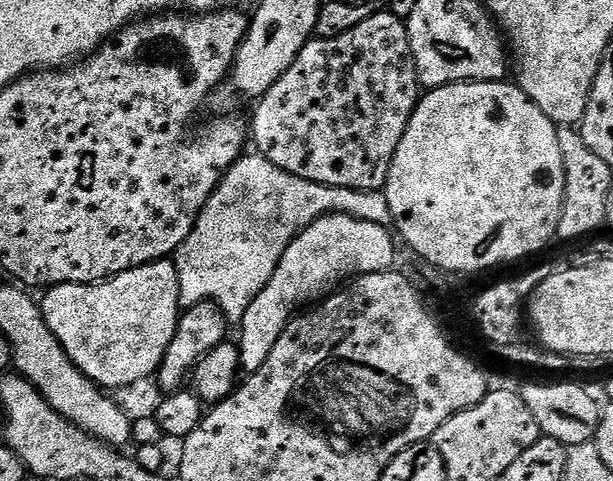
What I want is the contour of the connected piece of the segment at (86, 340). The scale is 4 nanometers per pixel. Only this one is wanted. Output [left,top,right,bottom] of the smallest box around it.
[39,258,182,389]

